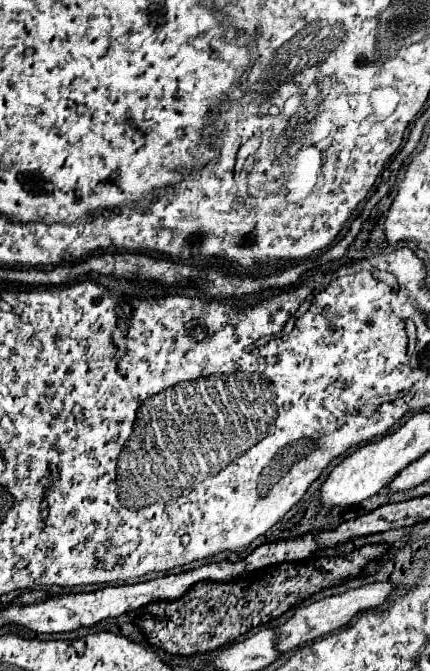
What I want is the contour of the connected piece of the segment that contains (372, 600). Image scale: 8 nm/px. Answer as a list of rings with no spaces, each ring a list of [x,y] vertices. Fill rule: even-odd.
[[[375,582],[375,584],[367,584],[367,586],[361,586],[361,588],[355,588],[355,590],[347,590],[345,594],[339,594],[339,596],[331,596],[331,598],[323,598],[323,600],[313,602],[313,604],[307,604],[307,606],[299,606],[295,610],[295,614],[287,622],[283,622],[281,626],[275,628],[277,652],[295,650],[295,648],[303,646],[305,642],[317,640],[321,636],[331,634],[333,630],[339,630],[341,626],[349,624],[349,620],[355,614],[359,614],[359,612],[363,612],[367,608],[375,608],[375,606],[383,604],[383,600],[387,600],[387,596],[393,590],[395,588],[389,582]]]

